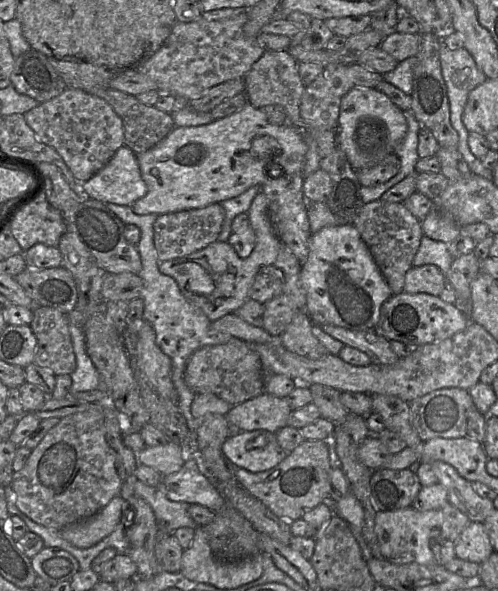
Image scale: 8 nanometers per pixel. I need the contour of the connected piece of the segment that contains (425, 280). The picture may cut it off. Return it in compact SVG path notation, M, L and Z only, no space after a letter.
M435 265L412 267L405 276L404 292L439 296L446 284L445 274Z

